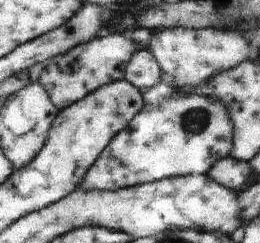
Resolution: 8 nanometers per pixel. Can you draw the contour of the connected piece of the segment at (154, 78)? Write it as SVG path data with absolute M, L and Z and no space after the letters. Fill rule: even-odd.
M140 49L127 63L125 80L141 91L162 82L162 71L149 49Z

